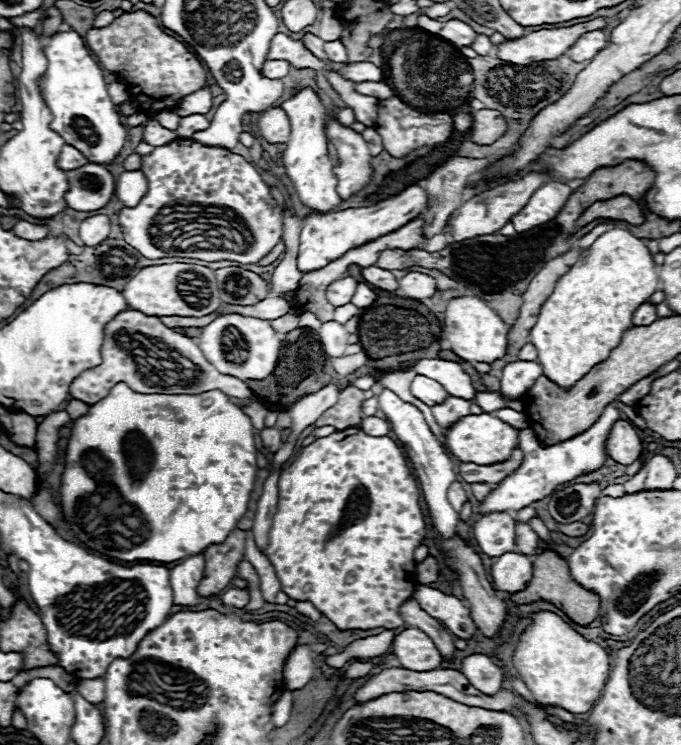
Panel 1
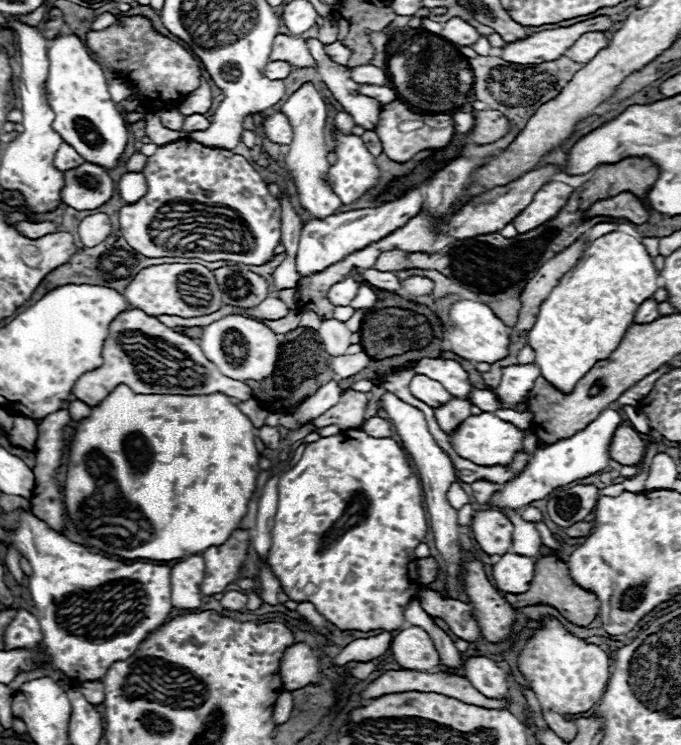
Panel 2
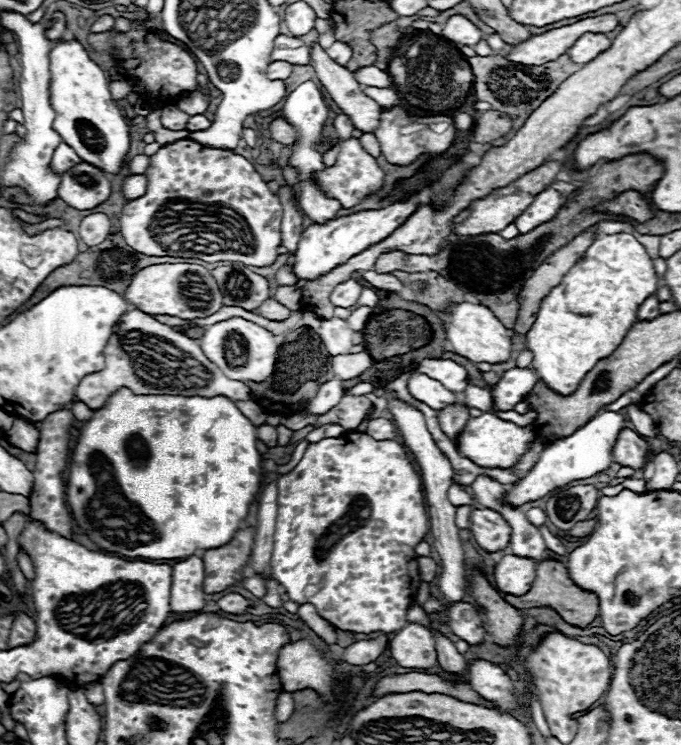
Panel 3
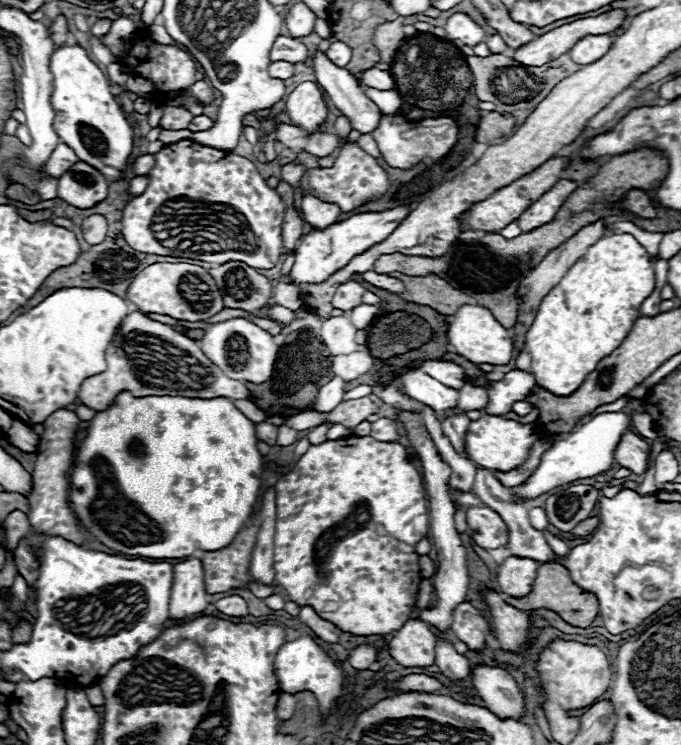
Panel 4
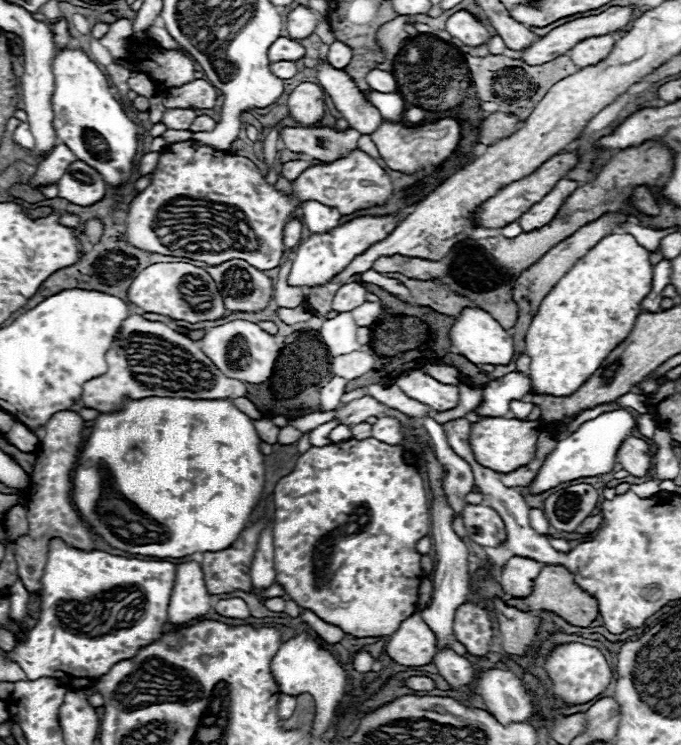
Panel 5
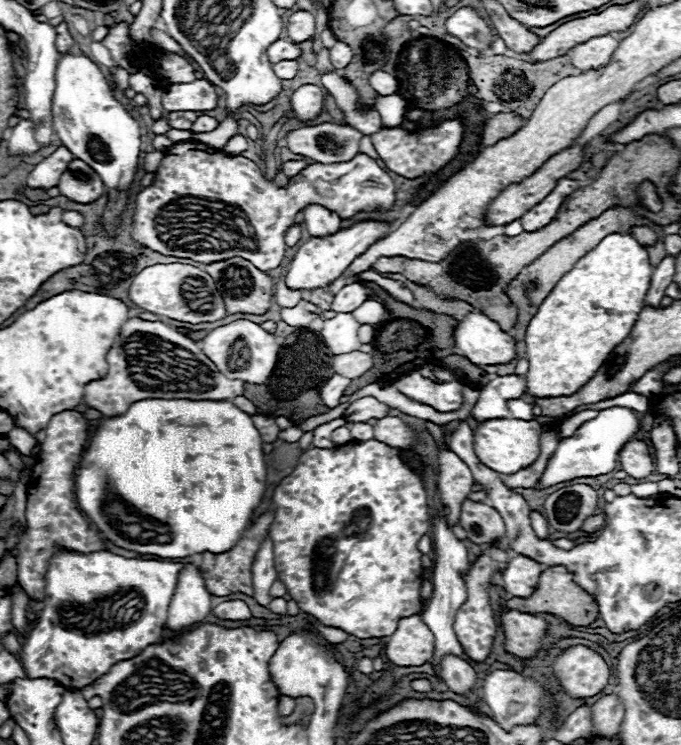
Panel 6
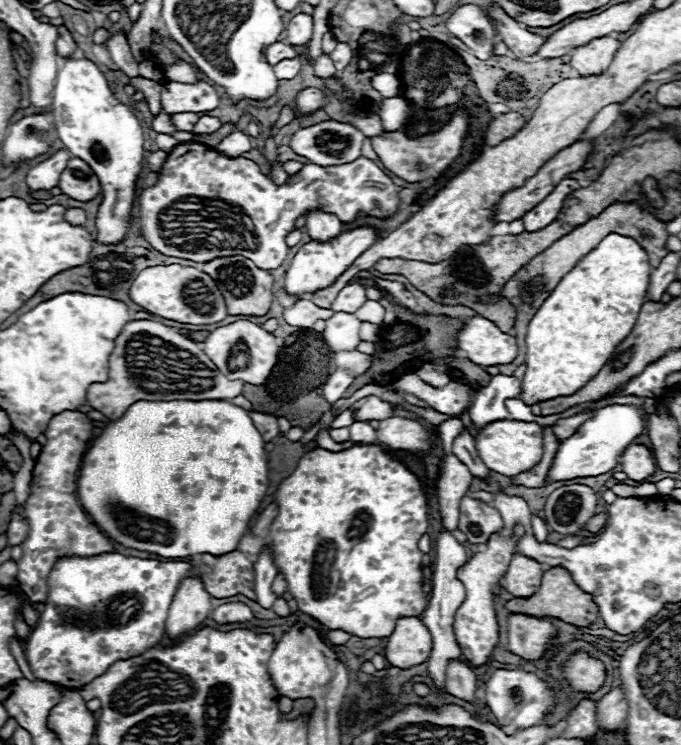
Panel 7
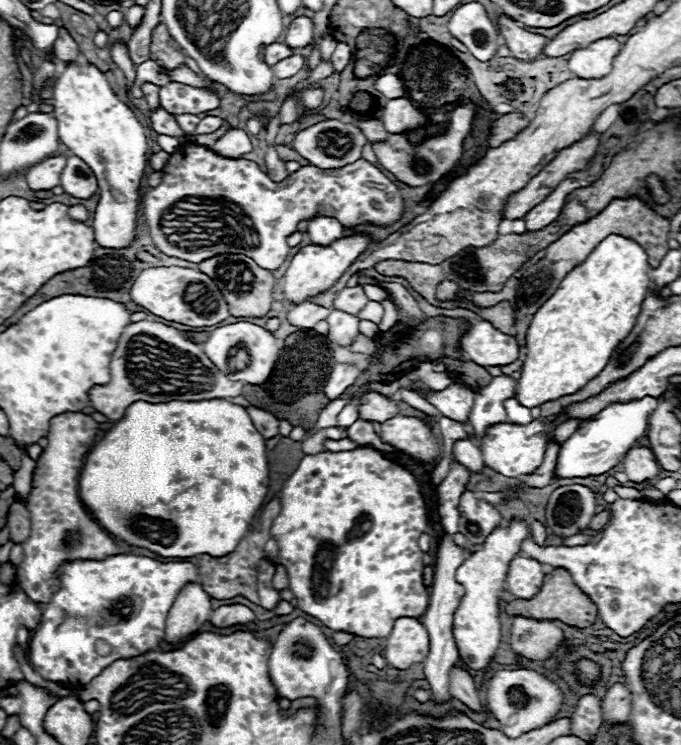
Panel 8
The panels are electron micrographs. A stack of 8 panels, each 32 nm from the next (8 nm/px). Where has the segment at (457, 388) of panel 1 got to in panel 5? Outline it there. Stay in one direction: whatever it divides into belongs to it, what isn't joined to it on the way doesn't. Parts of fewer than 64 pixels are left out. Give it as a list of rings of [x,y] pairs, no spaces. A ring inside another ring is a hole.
[[[428,362],[424,368],[428,370],[430,376],[434,376],[442,384],[460,384],[460,372],[454,366],[446,366],[446,364],[438,364],[438,362]]]

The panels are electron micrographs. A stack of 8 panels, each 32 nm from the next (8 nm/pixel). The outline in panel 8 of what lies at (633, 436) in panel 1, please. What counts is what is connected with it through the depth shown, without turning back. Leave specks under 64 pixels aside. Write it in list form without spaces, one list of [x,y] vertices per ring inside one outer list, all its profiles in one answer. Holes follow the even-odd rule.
[[[630,448],[628,454],[622,458],[624,472],[632,482],[646,482],[650,478],[656,478],[660,474],[660,466],[652,454],[650,448]]]

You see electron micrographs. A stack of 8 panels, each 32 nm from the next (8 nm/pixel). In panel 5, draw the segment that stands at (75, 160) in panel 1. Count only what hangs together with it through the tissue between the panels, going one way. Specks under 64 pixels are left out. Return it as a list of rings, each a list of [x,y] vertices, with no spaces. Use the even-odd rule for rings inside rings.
[[[58,144],[52,154],[40,162],[36,166],[36,172],[28,178],[28,184],[38,188],[38,184],[56,184],[62,176],[62,172],[66,172],[66,168],[76,160],[76,156],[70,152],[70,148],[66,148],[64,144]]]

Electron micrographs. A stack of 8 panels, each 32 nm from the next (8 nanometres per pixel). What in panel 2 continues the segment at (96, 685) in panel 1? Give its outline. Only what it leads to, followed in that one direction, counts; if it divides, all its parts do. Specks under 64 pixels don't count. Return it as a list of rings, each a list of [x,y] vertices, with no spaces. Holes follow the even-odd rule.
[[[100,680],[94,682],[82,682],[78,686],[78,690],[86,696],[86,700],[90,704],[102,704],[104,702],[104,684]]]

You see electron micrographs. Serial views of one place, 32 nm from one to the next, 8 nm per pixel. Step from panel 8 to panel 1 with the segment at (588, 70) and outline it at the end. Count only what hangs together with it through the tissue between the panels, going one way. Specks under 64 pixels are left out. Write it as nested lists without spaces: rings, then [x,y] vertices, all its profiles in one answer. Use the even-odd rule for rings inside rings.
[[[594,30],[594,32],[586,32],[578,38],[576,44],[572,44],[566,50],[566,56],[572,58],[574,62],[588,62],[592,60],[602,48],[606,48],[608,40],[606,34],[602,30]]]

